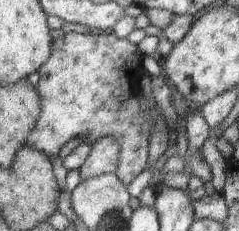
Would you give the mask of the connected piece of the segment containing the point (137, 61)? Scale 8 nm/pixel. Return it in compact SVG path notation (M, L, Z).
M66 32L62 37L54 39L48 61L38 70L40 79L35 89L40 98L40 113L34 129L28 133L26 145L53 159L70 139L83 137L84 143L93 143L100 137L114 137L120 147L115 174L125 186L130 185L145 170L149 156L150 129L154 125L154 119L144 115L138 99L140 79L147 74L142 59L143 55L136 44L130 43L127 38L116 37L114 33Z

